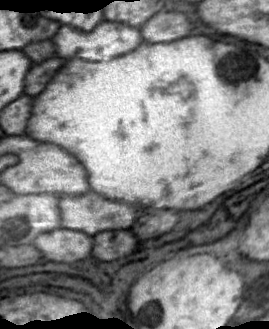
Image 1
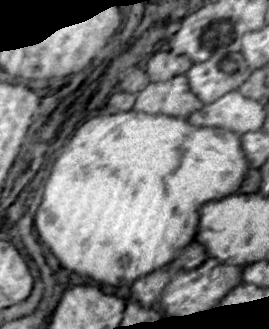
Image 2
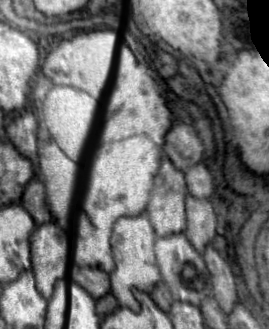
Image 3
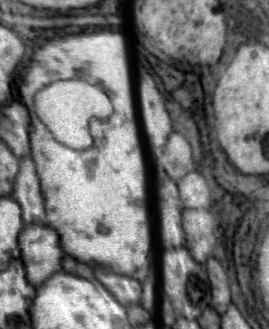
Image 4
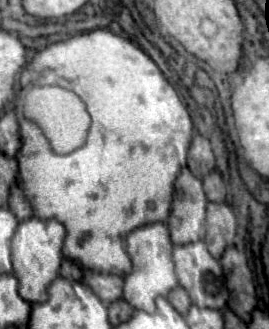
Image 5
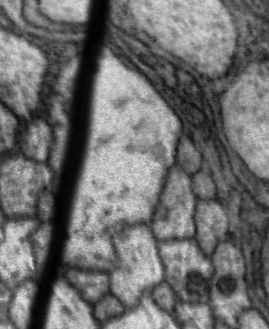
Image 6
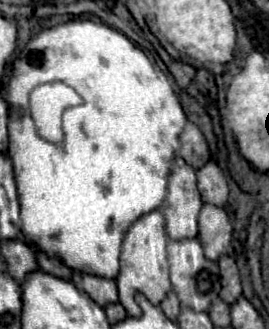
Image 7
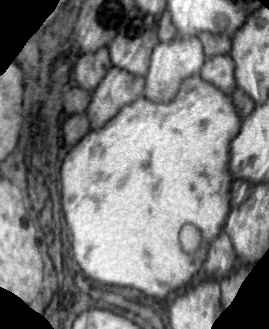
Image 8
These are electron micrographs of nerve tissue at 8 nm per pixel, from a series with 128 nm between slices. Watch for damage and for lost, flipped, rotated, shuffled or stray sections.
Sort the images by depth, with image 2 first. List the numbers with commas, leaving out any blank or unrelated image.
2, 8, 6, 5, 3, 4, 7, 1

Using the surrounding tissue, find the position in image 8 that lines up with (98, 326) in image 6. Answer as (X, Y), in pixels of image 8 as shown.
(236, 36)

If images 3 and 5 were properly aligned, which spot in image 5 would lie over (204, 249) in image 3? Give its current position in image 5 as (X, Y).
(223, 254)

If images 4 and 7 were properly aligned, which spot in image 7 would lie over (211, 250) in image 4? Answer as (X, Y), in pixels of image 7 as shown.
(225, 247)

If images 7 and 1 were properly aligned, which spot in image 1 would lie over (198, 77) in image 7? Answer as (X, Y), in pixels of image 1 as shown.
(228, 222)

